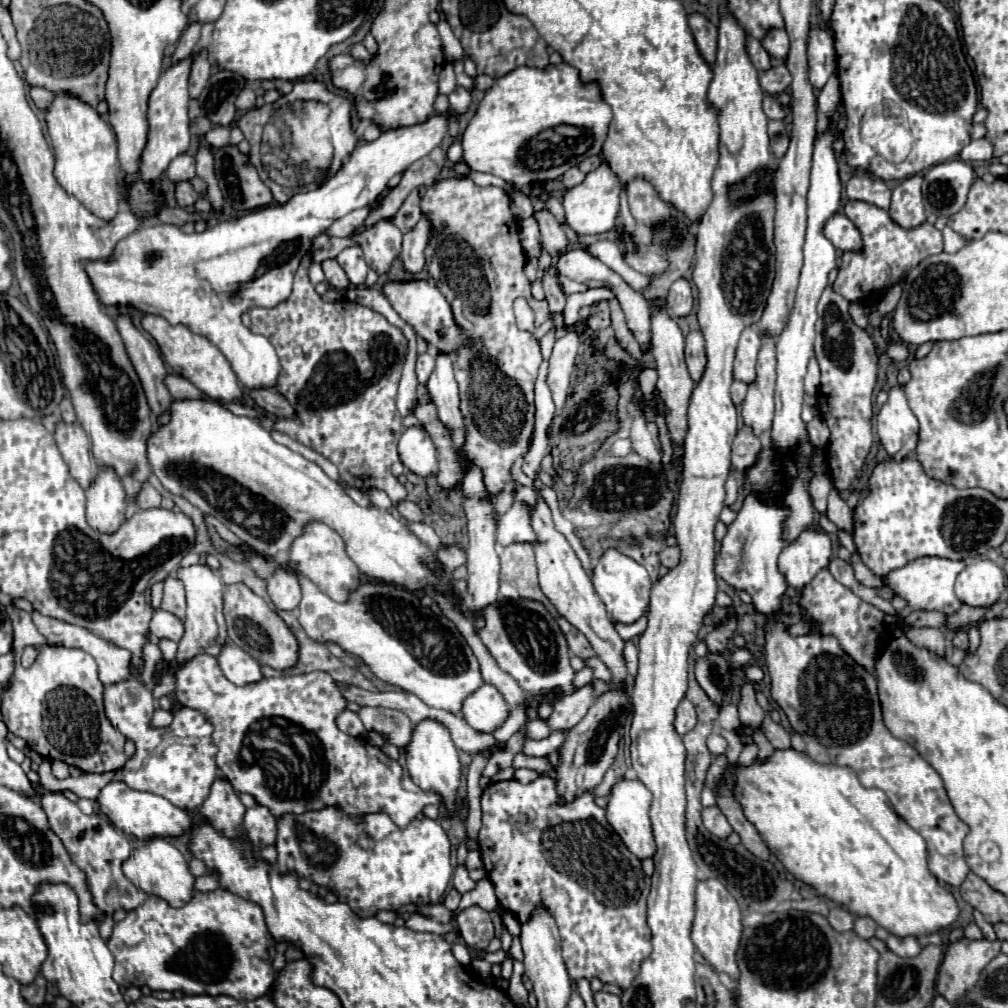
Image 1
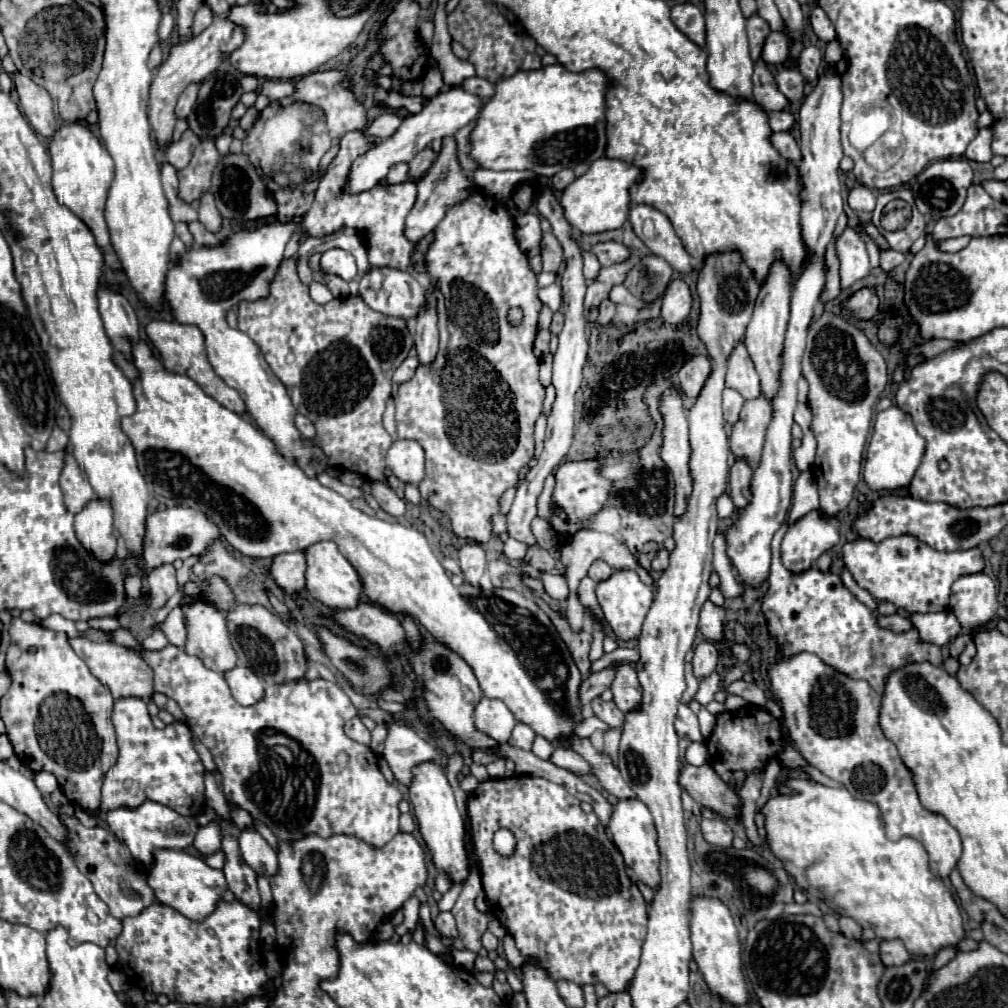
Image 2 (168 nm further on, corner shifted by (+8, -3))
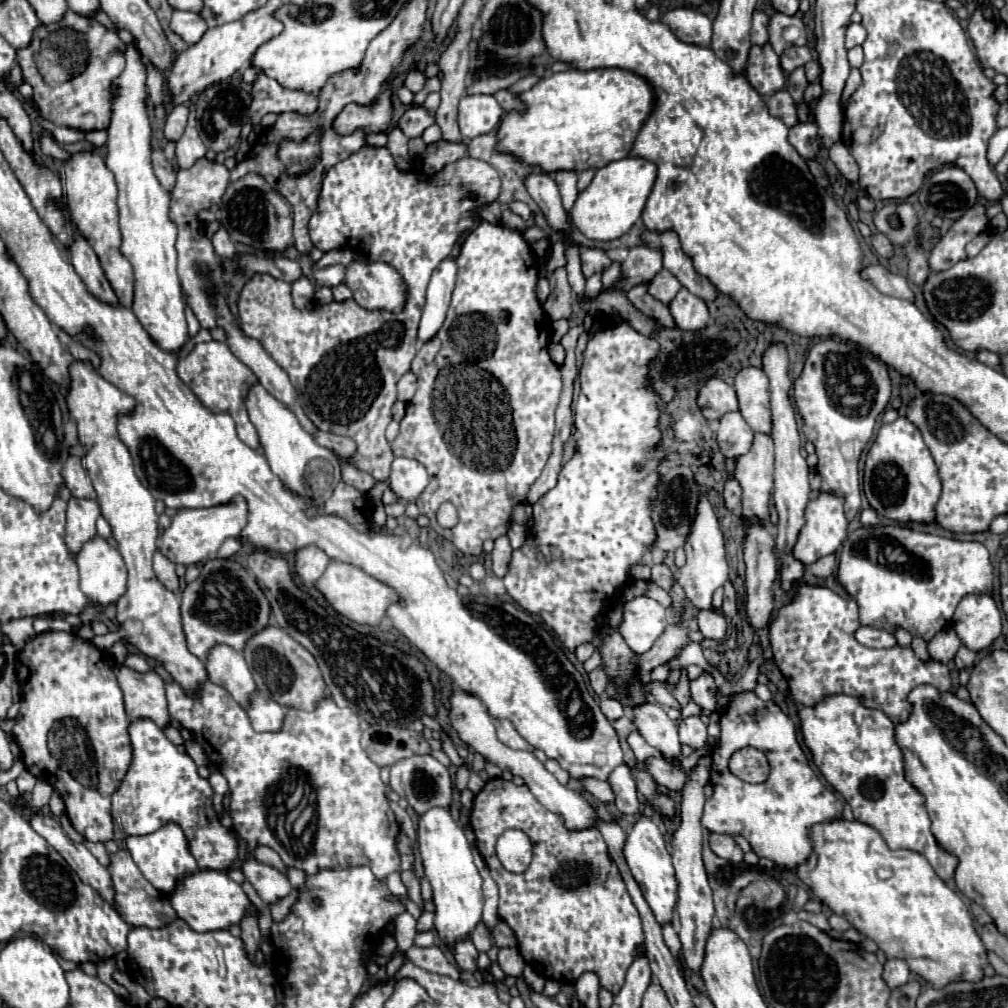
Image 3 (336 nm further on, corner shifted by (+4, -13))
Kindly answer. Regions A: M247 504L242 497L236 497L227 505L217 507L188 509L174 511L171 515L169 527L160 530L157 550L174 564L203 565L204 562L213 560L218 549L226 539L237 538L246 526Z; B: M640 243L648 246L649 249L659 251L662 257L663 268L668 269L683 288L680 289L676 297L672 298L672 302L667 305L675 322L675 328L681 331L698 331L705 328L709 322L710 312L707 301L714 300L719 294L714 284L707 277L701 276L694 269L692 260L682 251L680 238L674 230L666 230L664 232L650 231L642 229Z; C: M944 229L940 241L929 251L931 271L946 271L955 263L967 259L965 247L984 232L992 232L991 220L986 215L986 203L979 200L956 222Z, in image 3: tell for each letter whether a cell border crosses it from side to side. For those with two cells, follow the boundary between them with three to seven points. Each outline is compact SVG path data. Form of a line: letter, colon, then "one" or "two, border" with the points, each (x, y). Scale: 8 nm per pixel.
A: one
B: two, border (683, 288), (687, 288), (705, 302)
C: one

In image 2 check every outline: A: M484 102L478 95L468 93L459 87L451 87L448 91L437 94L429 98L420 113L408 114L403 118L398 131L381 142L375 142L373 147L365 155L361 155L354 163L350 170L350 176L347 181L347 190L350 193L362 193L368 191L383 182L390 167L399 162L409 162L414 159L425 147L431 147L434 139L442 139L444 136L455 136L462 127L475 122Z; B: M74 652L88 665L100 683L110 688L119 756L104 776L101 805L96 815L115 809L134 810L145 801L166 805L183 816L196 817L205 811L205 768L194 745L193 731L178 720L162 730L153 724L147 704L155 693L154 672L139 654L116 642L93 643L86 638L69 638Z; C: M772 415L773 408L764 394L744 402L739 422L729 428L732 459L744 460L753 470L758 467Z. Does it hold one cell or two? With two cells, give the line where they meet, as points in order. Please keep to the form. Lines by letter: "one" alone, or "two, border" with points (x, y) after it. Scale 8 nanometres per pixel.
A: one
B: two, border (115, 699), (121, 696), (136, 696), (146, 704)
C: one

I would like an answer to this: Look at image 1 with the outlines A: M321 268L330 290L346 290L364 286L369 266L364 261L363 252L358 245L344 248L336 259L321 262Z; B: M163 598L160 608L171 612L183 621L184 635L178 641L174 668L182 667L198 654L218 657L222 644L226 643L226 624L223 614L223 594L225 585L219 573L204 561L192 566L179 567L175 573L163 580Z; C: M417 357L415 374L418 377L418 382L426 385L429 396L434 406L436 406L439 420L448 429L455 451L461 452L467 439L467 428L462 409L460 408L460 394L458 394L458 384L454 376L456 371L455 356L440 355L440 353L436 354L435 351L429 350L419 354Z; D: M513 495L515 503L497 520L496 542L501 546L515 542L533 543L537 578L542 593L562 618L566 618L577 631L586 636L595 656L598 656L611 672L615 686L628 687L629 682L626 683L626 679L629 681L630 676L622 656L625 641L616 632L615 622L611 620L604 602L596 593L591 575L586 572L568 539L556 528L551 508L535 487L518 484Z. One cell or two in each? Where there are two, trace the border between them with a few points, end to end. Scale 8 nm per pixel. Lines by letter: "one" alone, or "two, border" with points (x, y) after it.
A: two, border (335, 259), (345, 273), (352, 287)
B: two, border (173, 574), (182, 585), (184, 591), (186, 603), (184, 621)
C: two, border (436, 354), (435, 368), (429, 375), (426, 384)
D: two, border (515, 503), (522, 502), (528, 508), (530, 525), (535, 536), (534, 543)

